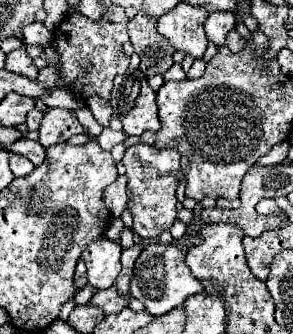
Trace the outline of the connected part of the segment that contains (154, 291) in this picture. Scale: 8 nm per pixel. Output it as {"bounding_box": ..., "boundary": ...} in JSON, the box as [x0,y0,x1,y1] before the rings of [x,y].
{"bounding_box":[131,243,203,315],"boundary":[[[149,243],[135,261],[135,271],[131,277],[131,295],[141,299],[145,311],[151,315],[163,315],[175,307],[181,307],[189,295],[201,291],[203,291],[201,281],[191,275],[185,263],[185,251],[177,245]]]}

